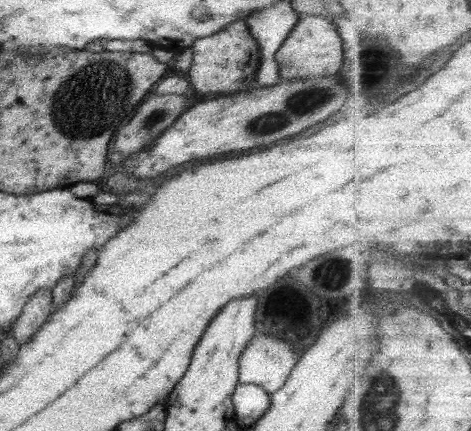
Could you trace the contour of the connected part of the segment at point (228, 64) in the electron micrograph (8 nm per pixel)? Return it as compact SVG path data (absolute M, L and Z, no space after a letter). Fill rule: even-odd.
M246 19L239 20L223 27L223 30L211 36L198 38L190 46L192 61L184 77L190 86L205 94L205 92L247 91L256 80L257 67L260 65L260 50L254 38L249 34Z

